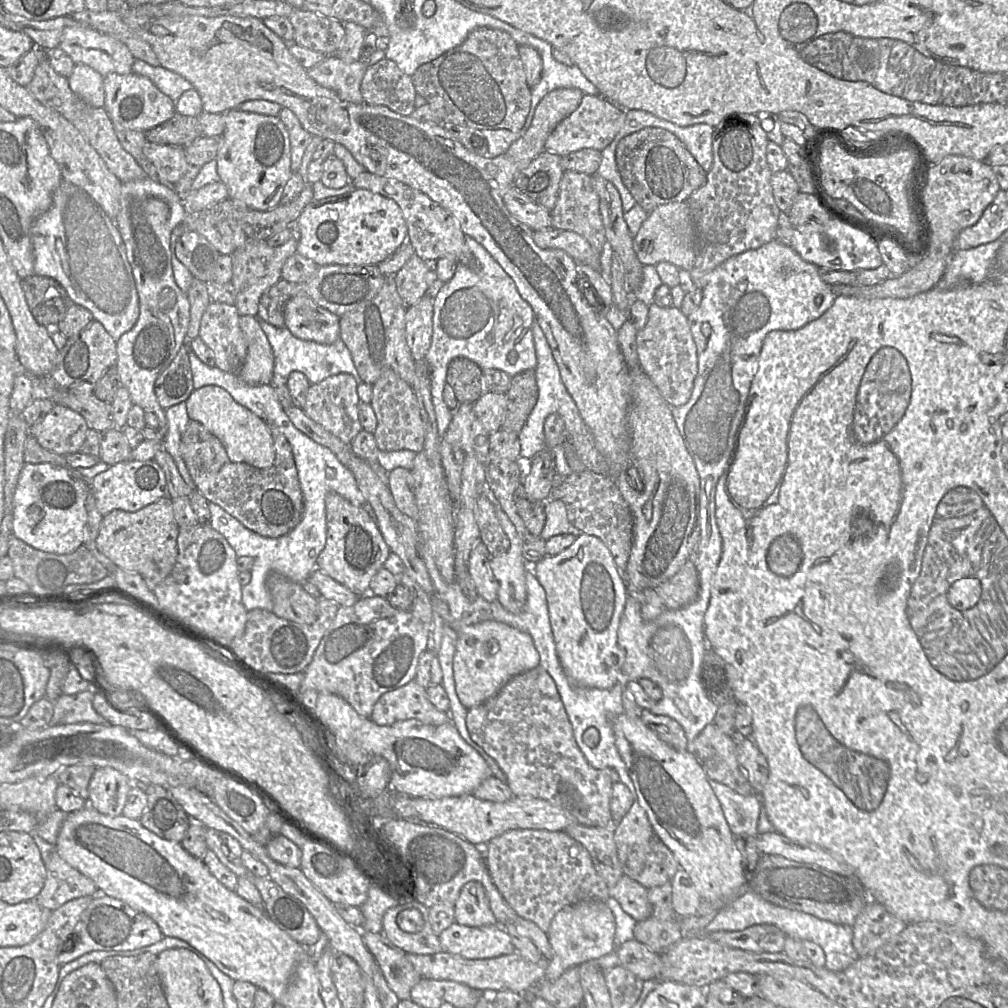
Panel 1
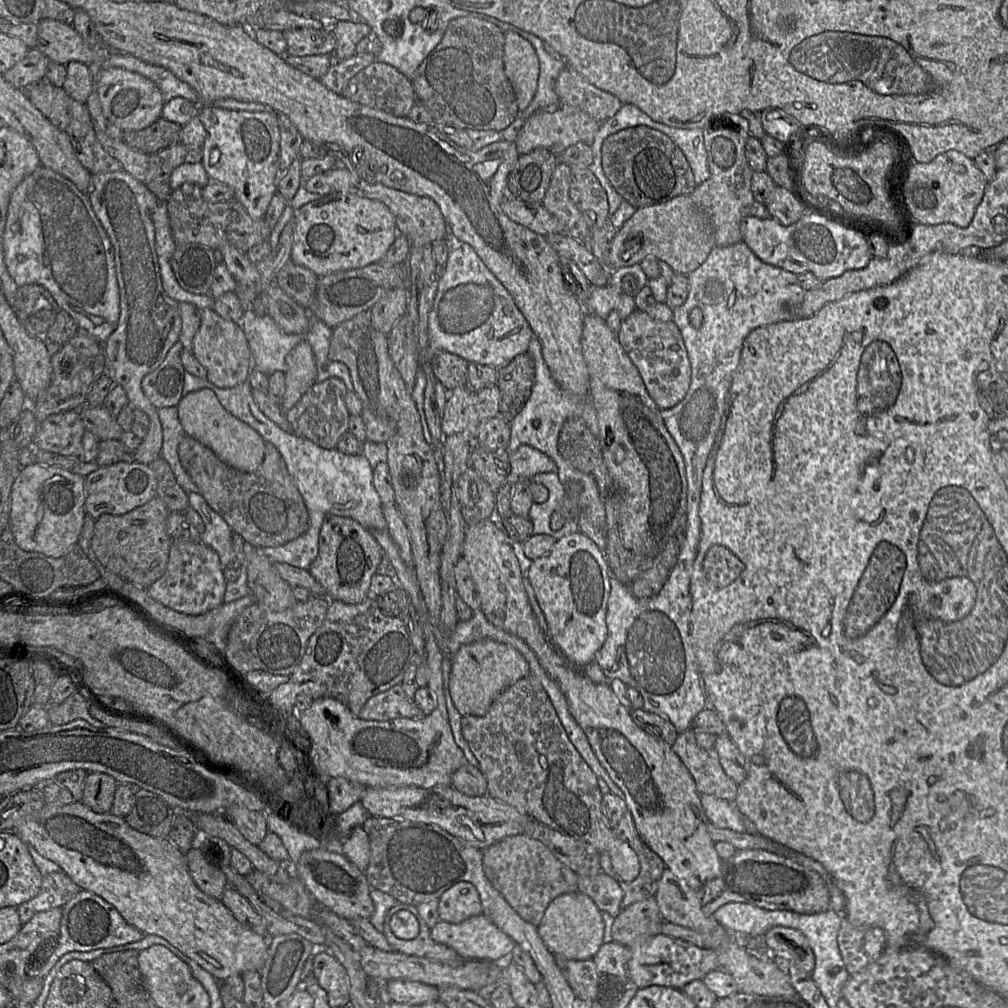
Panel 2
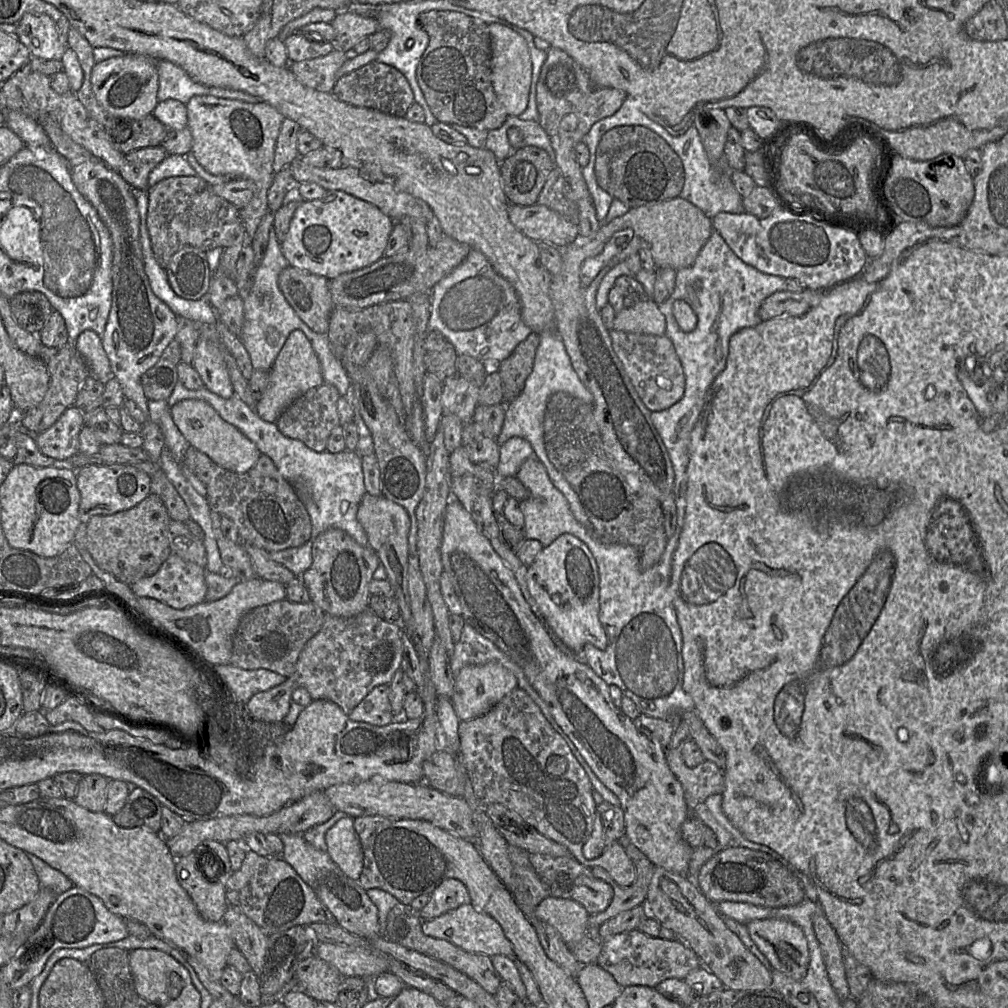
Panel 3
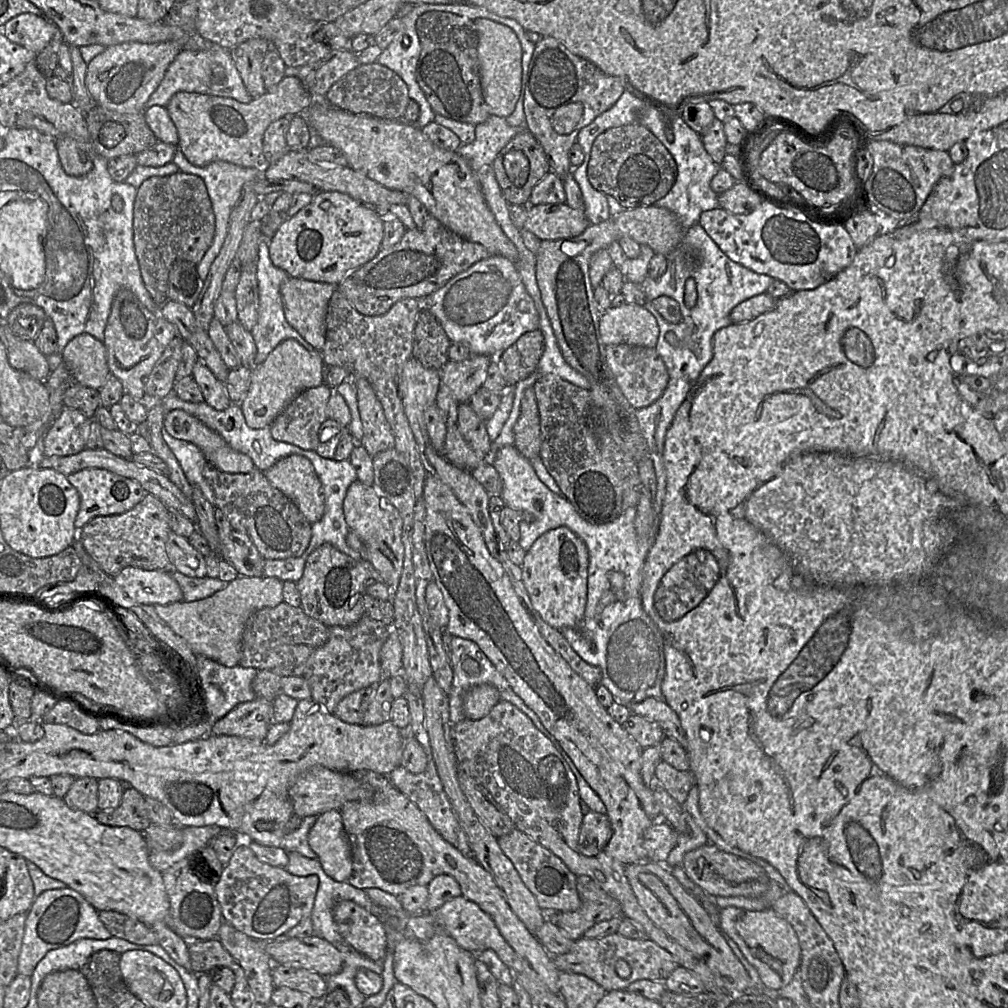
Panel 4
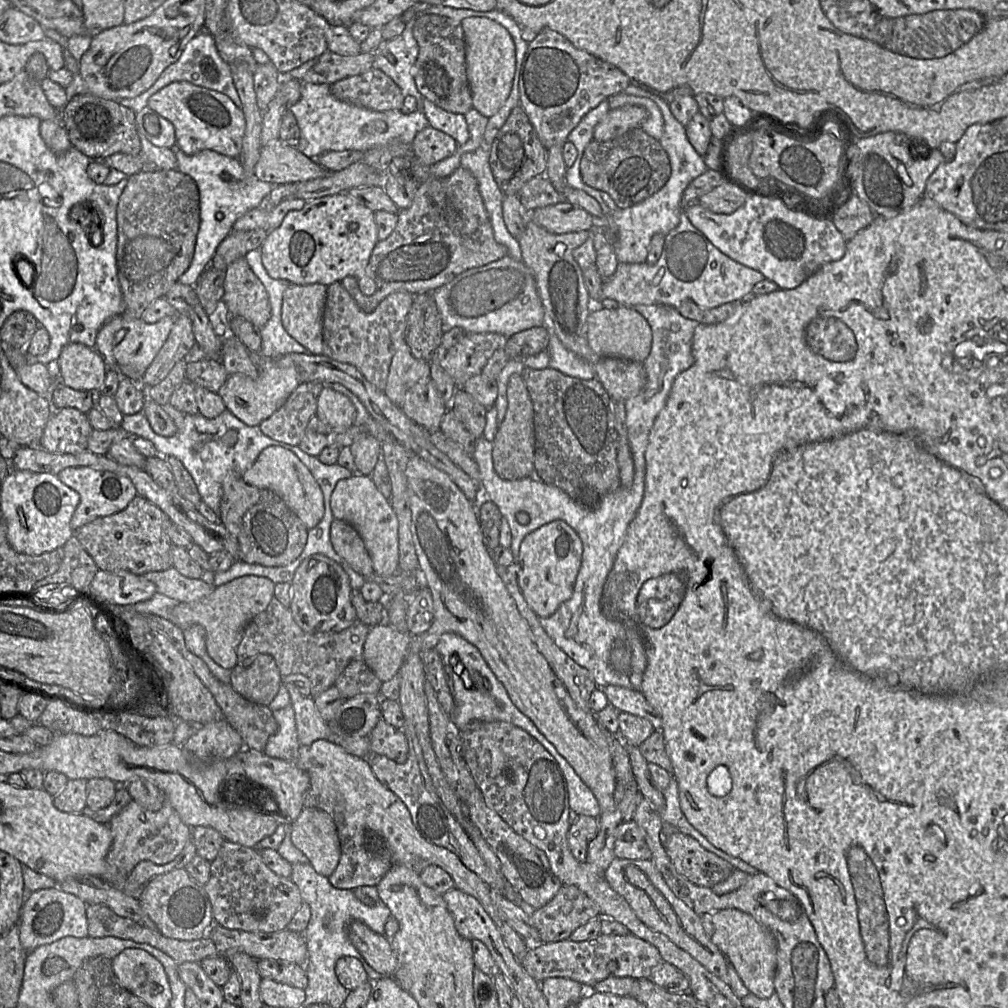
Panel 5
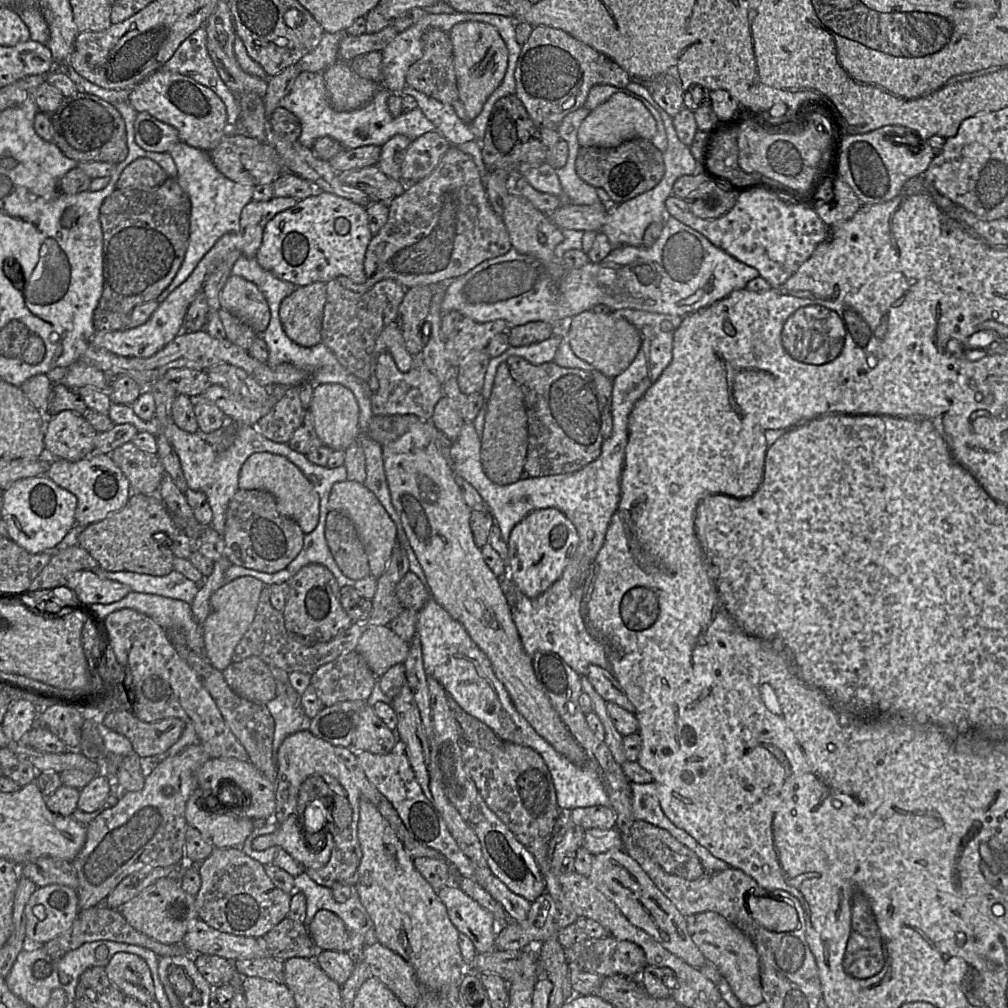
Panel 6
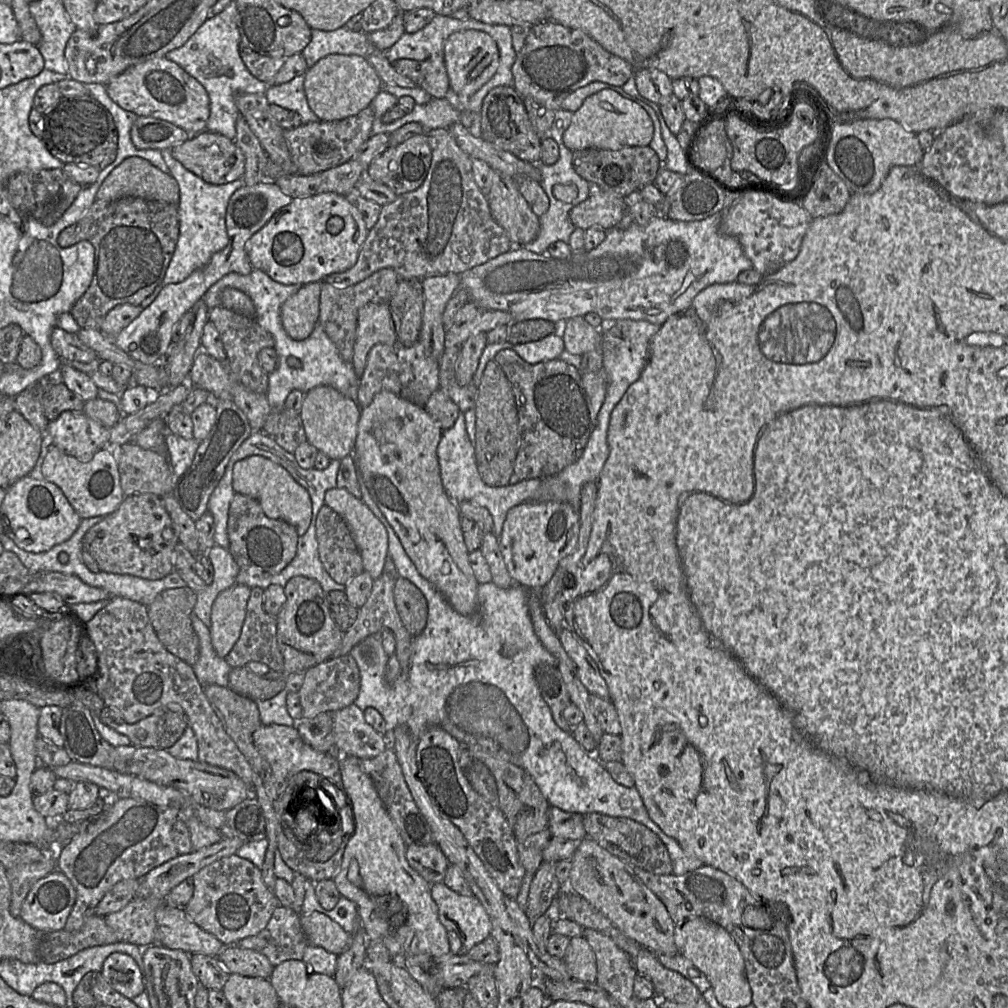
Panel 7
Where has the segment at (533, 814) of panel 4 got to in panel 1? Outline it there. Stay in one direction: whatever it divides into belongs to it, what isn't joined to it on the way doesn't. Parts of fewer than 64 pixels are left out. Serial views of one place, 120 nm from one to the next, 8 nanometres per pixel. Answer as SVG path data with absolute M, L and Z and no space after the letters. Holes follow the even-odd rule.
M541 666L514 676L490 699L468 710L466 726L472 741L491 757L501 772L503 781L515 797L543 799L559 807L576 824L588 827L608 827L614 822L610 799L619 774L611 768L593 768L579 750L573 730L556 684Z

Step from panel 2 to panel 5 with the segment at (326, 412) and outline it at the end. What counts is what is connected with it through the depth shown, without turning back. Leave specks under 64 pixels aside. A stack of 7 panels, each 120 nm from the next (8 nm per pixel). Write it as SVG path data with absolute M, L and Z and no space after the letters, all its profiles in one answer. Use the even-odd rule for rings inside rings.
M300 383L283 405L258 426L271 439L298 446L309 420L317 410L317 396L310 390L313 383Z

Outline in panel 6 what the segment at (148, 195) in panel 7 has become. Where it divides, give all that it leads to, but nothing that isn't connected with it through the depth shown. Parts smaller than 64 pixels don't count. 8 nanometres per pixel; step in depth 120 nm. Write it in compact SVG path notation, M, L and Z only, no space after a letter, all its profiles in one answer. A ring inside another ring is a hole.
M138 158L131 162L116 182L116 189L150 189L164 183L169 176L153 160Z

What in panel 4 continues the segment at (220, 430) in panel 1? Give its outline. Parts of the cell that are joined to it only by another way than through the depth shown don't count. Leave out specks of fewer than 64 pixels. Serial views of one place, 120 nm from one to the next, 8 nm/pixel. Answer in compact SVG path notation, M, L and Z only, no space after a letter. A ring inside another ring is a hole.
M184 410L166 412L163 428L176 439L195 444L207 462L227 473L250 473L255 468L252 459L231 448L214 430Z

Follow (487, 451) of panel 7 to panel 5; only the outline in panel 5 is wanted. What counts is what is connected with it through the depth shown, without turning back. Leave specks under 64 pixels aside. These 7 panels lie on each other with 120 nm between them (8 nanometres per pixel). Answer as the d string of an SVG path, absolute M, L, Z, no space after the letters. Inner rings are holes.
M510 376L507 384L507 411L498 425L492 440L493 467L497 475L505 480L517 480L528 477L534 469L535 430L534 409L529 392L522 377Z

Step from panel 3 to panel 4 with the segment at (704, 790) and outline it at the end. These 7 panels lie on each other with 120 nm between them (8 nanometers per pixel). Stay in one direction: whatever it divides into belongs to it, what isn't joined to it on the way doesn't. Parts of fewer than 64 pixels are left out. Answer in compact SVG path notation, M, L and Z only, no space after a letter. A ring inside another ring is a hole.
M665 761L656 766L654 775L680 805L686 801L690 790L695 786L695 778L691 771L679 771Z

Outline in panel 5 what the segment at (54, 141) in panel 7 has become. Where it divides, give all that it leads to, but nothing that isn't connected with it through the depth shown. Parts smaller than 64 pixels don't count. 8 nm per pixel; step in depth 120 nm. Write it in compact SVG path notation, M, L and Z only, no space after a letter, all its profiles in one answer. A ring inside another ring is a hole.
M78 89L60 111L73 148L88 156L91 161L102 161L117 153L137 156L141 152L141 139L136 125L136 113L113 100L96 97Z

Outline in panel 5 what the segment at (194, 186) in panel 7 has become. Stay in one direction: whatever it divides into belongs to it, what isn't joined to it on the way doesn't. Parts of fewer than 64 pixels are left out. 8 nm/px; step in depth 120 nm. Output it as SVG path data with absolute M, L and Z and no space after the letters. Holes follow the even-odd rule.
M175 144L171 150L177 159L178 171L191 177L199 189L200 225L196 238L194 255L189 268L178 279L178 282L181 284L194 286L200 275L210 266L218 246L231 233L234 223L248 211L258 208L263 198L270 195L273 189L272 186L277 185L260 181L254 175L246 177L243 166L237 158L231 158L212 150L202 150L193 155L186 155L177 144Z

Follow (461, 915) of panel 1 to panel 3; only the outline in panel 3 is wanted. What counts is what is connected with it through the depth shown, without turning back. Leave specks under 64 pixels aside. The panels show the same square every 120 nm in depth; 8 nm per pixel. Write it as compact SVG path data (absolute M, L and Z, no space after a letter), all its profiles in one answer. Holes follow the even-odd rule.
M446 879L431 893L429 902L419 911L419 917L423 921L430 920L464 904L471 904L465 884L458 879Z

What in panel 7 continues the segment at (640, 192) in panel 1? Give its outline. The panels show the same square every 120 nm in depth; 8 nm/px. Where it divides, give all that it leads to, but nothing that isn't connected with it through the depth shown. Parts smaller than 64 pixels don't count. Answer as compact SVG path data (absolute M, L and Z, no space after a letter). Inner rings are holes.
M632 146L616 150L585 148L573 151L573 168L588 182L600 186L602 191L613 192L623 197L652 184L661 167L656 152L649 146Z

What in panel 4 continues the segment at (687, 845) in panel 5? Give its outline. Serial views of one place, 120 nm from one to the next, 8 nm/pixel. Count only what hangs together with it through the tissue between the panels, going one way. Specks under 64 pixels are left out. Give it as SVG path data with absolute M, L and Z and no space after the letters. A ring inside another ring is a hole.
M706 844L685 854L681 868L687 877L713 896L759 897L770 887L771 880L759 865L734 854L720 850L713 844Z

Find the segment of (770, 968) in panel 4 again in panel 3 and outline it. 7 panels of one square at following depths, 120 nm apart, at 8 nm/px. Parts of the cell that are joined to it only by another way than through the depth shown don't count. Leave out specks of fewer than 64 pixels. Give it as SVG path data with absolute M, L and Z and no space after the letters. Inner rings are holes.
M767 918L750 921L746 927L772 968L794 980L806 976L809 950L799 926L785 919Z

